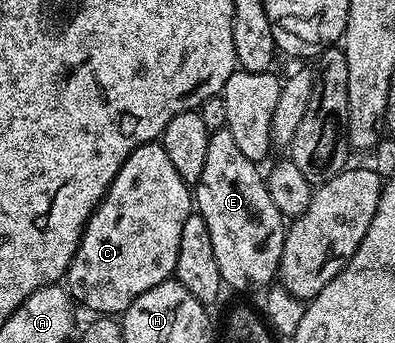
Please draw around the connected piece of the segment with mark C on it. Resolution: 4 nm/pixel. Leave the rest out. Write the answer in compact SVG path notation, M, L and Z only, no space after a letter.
M162 142L146 143L137 149L133 149L133 153L129 153L125 165L121 165L117 177L113 177L113 181L109 185L105 197L95 206L94 211L92 211L91 216L87 219L86 225L83 227L83 235L79 238L75 256L65 276L65 287L72 300L74 300L80 308L83 306L88 307L91 311L99 311L95 313L98 313L100 316L115 317L126 311L127 306L130 305L134 299L141 297L141 293L145 293L145 289L153 289L153 285L161 285L165 280L172 278L175 273L175 266L177 265L177 253L181 245L181 229L185 229L185 221L192 213L192 188L183 180L181 173L177 173L177 168L173 166L173 161L169 161L169 153L165 153Z

